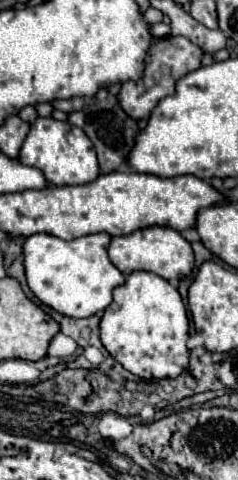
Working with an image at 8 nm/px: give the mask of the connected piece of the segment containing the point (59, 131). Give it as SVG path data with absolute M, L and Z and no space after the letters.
M38 118L30 126L30 134L28 134L26 142L22 144L18 160L26 166L34 166L34 168L42 170L46 180L52 186L88 184L100 174L96 150L92 146L92 142L88 142L88 136L84 134L84 130L78 126L72 126L68 122L54 120L54 118Z

